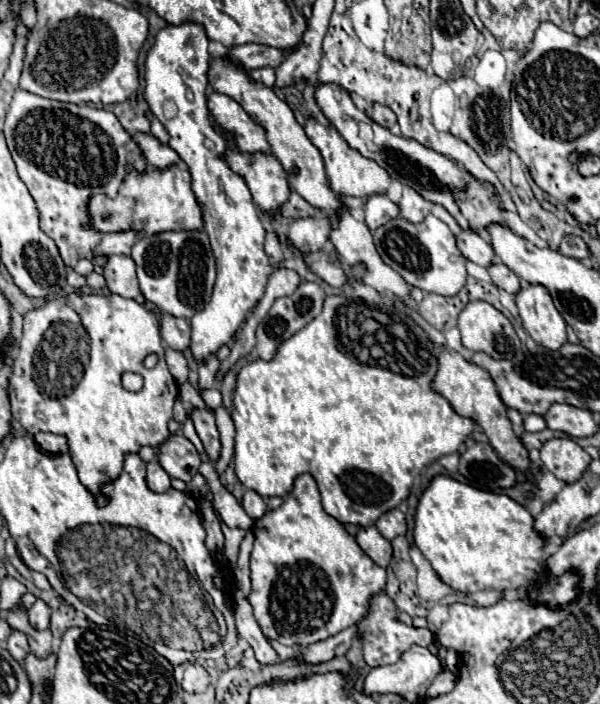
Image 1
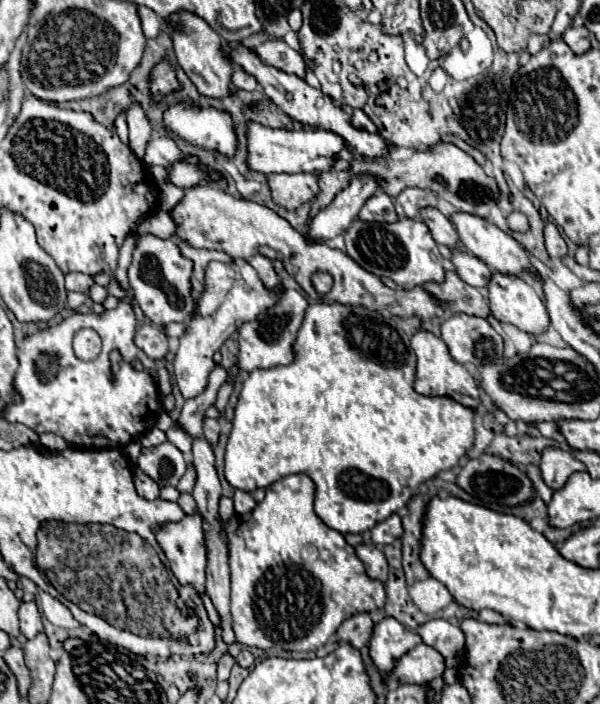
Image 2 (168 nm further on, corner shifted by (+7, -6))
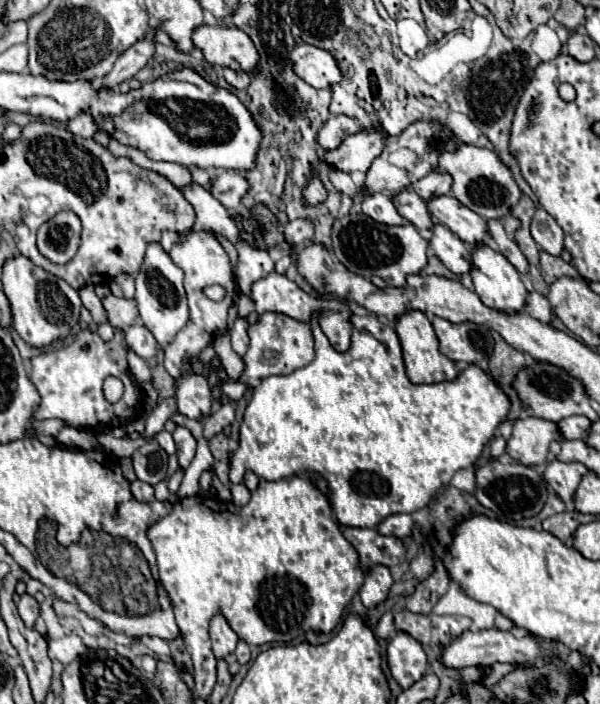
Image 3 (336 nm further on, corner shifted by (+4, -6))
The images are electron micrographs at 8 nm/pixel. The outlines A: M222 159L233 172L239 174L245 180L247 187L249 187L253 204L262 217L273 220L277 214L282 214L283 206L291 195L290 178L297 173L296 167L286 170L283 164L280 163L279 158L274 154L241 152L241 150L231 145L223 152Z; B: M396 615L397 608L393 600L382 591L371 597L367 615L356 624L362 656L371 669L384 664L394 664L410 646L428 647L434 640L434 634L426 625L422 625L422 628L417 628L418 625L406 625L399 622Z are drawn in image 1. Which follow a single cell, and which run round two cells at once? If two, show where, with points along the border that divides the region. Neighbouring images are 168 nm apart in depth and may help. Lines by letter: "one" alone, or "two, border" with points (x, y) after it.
A: one
B: one

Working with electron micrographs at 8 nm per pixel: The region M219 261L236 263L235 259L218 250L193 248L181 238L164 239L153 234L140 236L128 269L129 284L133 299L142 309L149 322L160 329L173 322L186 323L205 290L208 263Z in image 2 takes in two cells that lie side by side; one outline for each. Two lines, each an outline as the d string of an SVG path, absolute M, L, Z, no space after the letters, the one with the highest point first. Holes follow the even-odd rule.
M153 234L140 236L133 250L128 278L133 299L152 325L162 329L173 322L186 323L191 319L196 311L191 297L192 270L193 262L180 254L175 240L159 238Z
M176 238L176 246L180 249L180 254L187 260L193 262L193 270L191 277L191 297L194 305L198 305L198 301L202 297L205 290L205 277L208 263L213 261L219 261L223 263L236 263L235 259L218 250L210 250L204 248L193 248L191 244Z

